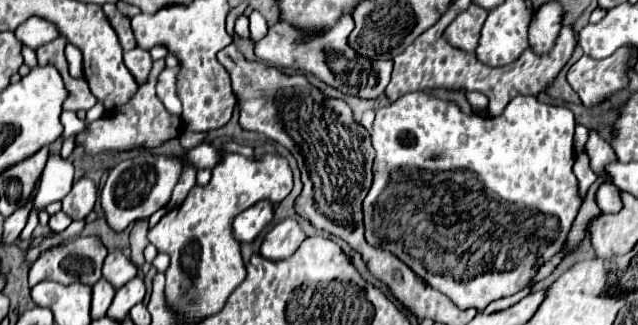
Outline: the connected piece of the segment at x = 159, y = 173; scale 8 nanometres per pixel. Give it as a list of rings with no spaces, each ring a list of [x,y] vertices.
[[[137,154],[133,158],[123,158],[109,170],[107,182],[101,190],[101,208],[105,220],[113,232],[123,232],[129,224],[149,218],[159,208],[167,206],[173,186],[181,174],[181,160],[169,156],[149,156]]]

